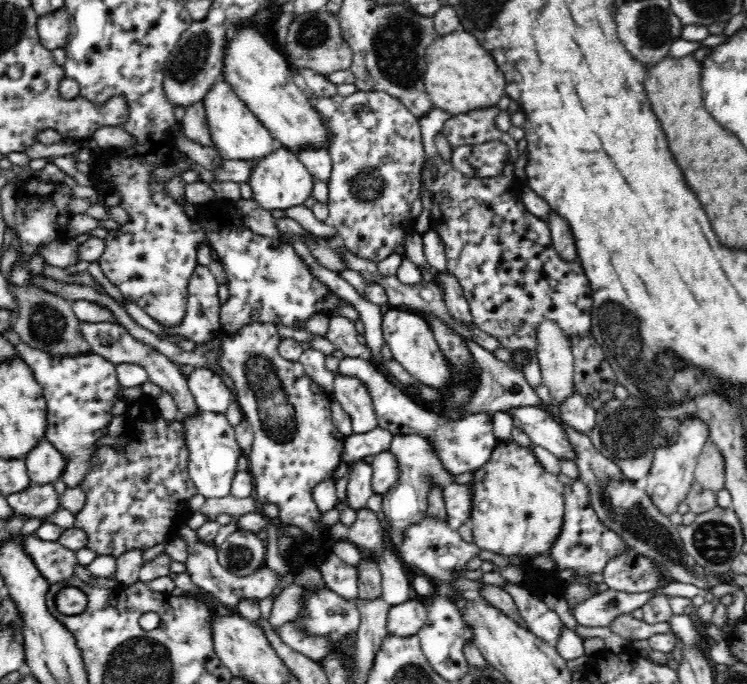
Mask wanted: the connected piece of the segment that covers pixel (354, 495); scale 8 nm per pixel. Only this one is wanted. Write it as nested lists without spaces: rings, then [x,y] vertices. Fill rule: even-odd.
[[[362,459],[352,465],[346,488],[346,501],[351,510],[358,512],[367,506],[368,499],[375,494],[372,488],[373,468],[370,464],[363,463]]]

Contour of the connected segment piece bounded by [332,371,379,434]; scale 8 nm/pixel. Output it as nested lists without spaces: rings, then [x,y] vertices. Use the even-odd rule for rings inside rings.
[[[337,371],[332,383],[332,396],[350,415],[354,434],[364,434],[379,426],[368,387],[364,386],[359,378],[346,376]]]

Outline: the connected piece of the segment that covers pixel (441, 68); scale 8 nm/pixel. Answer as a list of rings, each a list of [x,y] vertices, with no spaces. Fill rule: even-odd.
[[[466,31],[452,32],[439,37],[427,49],[427,70],[424,76],[426,92],[432,106],[454,115],[471,110],[494,107],[505,95],[507,82],[500,74],[494,58],[480,46],[480,42]]]

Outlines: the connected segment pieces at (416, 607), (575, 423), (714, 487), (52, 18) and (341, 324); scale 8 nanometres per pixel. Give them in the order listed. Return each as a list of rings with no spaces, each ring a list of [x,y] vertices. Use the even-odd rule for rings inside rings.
[[[410,599],[388,610],[387,630],[390,636],[410,637],[424,627],[427,608],[422,600]]]
[[[573,394],[558,404],[561,420],[582,434],[589,434],[597,421],[598,412],[579,394]]]
[[[709,440],[700,451],[694,478],[700,487],[716,494],[725,488],[725,462],[718,447]]]
[[[65,7],[42,16],[37,22],[37,32],[44,48],[48,51],[64,48],[72,34],[72,19]]]
[[[340,315],[330,317],[326,338],[341,350],[345,356],[372,361],[372,351],[366,344],[358,342],[358,332],[354,322]]]

